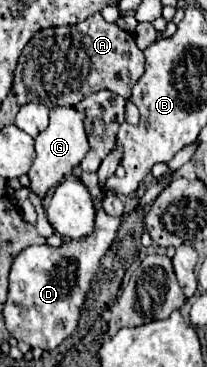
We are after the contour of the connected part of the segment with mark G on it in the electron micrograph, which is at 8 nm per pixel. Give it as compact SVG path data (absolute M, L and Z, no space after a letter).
M55 106L55 108L51 108L47 130L43 130L35 138L37 156L35 156L35 160L31 164L31 170L29 170L31 190L39 198L43 198L49 188L57 186L63 176L71 174L73 166L77 166L83 160L83 156L87 154L89 144L87 144L87 136L85 136L83 122L85 122L83 112L77 110L77 108L73 108L73 106Z

